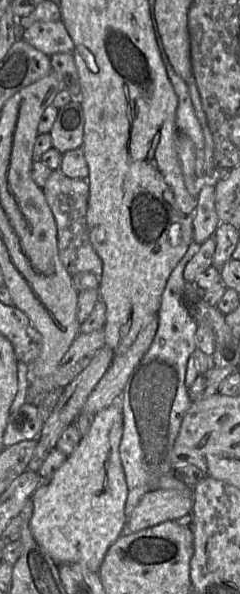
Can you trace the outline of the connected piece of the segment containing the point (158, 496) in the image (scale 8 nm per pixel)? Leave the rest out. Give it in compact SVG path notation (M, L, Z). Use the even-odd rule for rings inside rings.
M157 489L142 496L126 522L127 532L136 533L166 521L176 521L191 513L192 496L176 490Z

